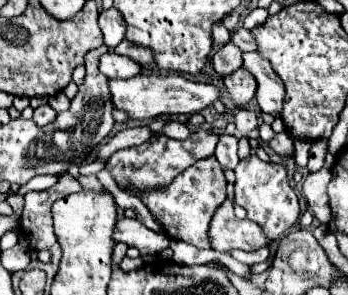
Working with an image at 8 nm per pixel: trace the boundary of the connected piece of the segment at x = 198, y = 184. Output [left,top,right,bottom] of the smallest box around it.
[133,157,225,249]

